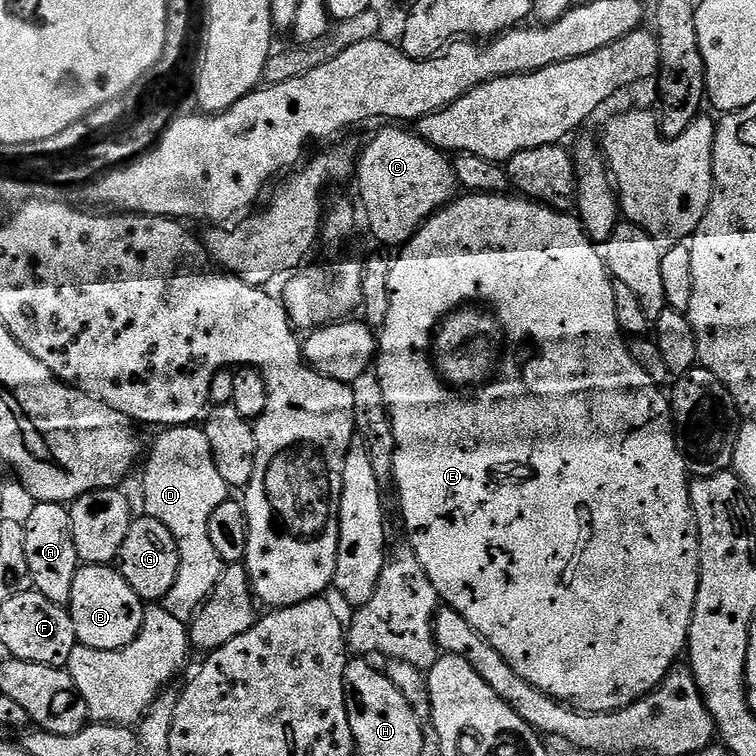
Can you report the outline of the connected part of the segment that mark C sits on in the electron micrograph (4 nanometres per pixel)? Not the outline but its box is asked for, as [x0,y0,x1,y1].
[354,126,458,246]

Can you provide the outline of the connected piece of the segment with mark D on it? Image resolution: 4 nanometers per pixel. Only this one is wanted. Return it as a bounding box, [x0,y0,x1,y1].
[143,424,230,622]

